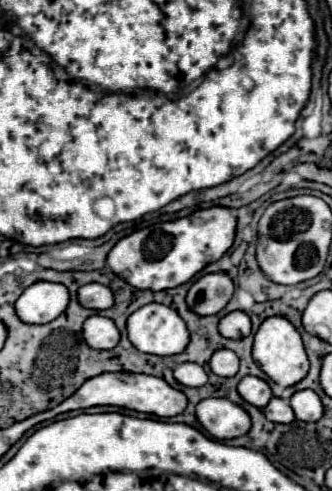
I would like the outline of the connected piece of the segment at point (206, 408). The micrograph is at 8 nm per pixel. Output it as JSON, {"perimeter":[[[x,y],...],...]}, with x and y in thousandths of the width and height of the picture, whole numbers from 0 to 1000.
{"perimeter":[[[620,811],[596,823],[596,855],[657,896],[717,892],[753,880],[759,855],[741,835],[687,811]]]}

